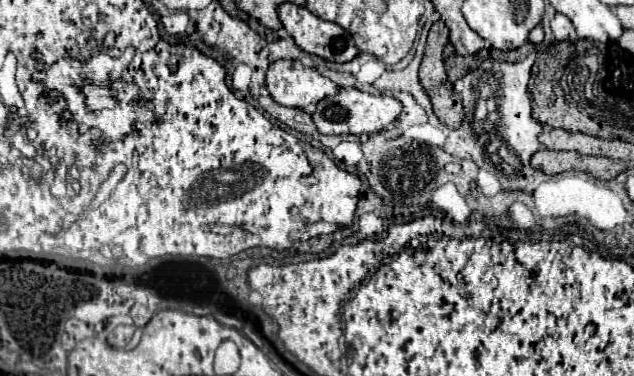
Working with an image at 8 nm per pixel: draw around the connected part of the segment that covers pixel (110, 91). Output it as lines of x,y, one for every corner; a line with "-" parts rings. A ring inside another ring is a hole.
111,79
103,83
91,83
83,85
81,89
85,93
85,105
89,111
101,111
101,109
115,109
119,105
117,89
113,87

